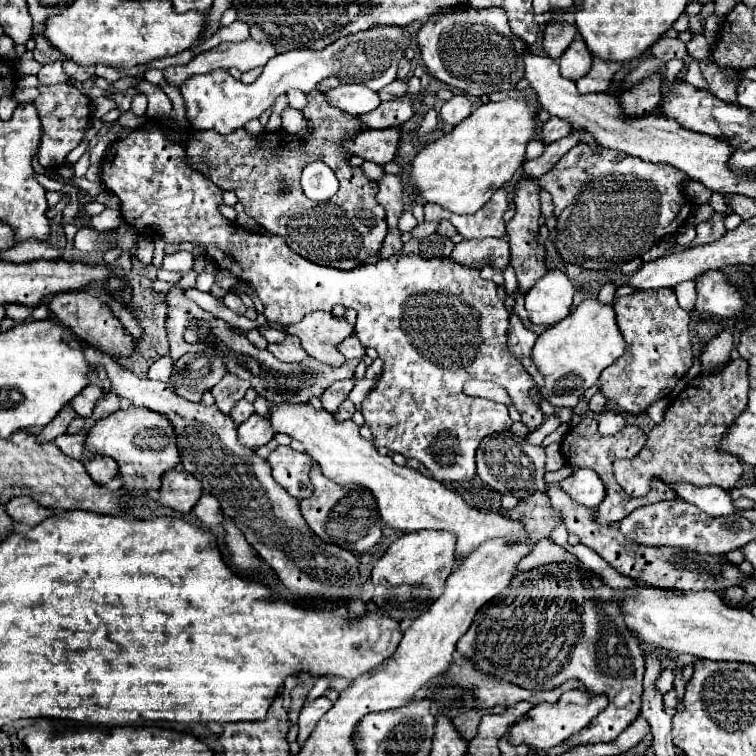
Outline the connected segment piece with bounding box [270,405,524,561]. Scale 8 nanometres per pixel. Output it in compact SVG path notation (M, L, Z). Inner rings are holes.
M272 405L270 423L274 431L286 433L292 439L302 441L306 453L320 465L322 473L332 481L342 485L356 483L370 487L378 501L382 519L392 529L400 529L404 533L416 529L438 529L454 533L458 537L458 561L462 561L470 553L470 549L476 549L486 539L524 537L524 529L518 521L510 521L498 513L484 513L472 509L464 503L464 499L458 493L446 489L440 481L404 465L396 465L390 455L380 455L378 449L358 433L358 425L352 419L336 423L328 411L316 411L312 405Z

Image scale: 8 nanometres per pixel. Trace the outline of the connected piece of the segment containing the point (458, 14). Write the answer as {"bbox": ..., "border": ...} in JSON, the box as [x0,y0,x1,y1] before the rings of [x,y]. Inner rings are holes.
{"bbox":[416,5,530,97],"border":[[[466,5],[466,9],[456,9],[454,13],[438,13],[428,19],[428,23],[418,31],[416,37],[418,37],[422,61],[428,67],[428,71],[438,81],[442,81],[450,87],[456,87],[460,91],[466,91],[468,95],[482,97],[482,95],[490,95],[494,91],[510,91],[524,77],[522,53],[528,51],[530,47],[512,33],[506,13],[500,7],[472,9]]]}

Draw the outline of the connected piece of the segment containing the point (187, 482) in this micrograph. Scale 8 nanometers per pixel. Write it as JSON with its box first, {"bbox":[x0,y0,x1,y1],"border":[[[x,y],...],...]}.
{"bbox":[160,471,202,513],"border":[[[168,471],[162,477],[162,489],[160,489],[160,505],[188,513],[196,501],[202,495],[202,485],[200,481],[186,473],[186,471]]]}

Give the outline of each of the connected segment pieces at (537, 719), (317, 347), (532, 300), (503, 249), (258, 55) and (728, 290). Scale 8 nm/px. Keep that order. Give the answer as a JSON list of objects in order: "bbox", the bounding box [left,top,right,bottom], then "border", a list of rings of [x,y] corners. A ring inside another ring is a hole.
[{"bbox":[508,689,608,751],"border":[[[582,689],[566,691],[558,703],[554,703],[554,705],[538,703],[524,717],[520,717],[510,727],[508,741],[510,741],[510,745],[528,745],[528,747],[538,749],[538,751],[556,747],[558,743],[562,743],[572,733],[578,733],[580,729],[584,729],[588,725],[588,721],[592,721],[606,705],[608,705],[608,699],[602,695],[590,695]]]},{"bbox":[288,311,354,365],"border":[[[314,311],[306,315],[300,323],[288,325],[288,333],[300,337],[302,349],[318,361],[326,361],[328,365],[342,365],[346,357],[338,351],[340,341],[354,335],[354,327],[346,321],[346,317],[334,317],[328,311]]]},{"bbox":[526,271,574,327],"border":[[[548,271],[530,293],[526,293],[528,319],[534,325],[552,327],[562,321],[572,307],[574,285],[562,271]]]},{"bbox":[450,239,510,269],"border":[[[506,239],[462,241],[454,247],[450,257],[458,263],[474,265],[478,269],[482,269],[486,263],[504,269],[510,263],[510,247]]]},{"bbox":[163,39,276,85],"border":[[[246,39],[242,43],[222,43],[218,45],[216,49],[208,51],[208,53],[202,53],[198,57],[194,57],[188,65],[182,65],[182,67],[168,67],[163,70],[164,79],[172,85],[182,85],[182,81],[186,81],[186,77],[190,75],[196,75],[196,73],[210,73],[214,69],[232,69],[236,67],[238,71],[246,73],[250,69],[256,69],[256,67],[264,67],[268,59],[272,59],[276,55],[276,49],[274,45],[270,45],[268,41],[254,41],[254,39]]]},{"bbox":[696,271,744,317],"border":[[[706,271],[700,275],[698,283],[698,301],[696,311],[702,317],[734,317],[742,311],[744,299],[742,293],[732,287],[722,271]]]}]

